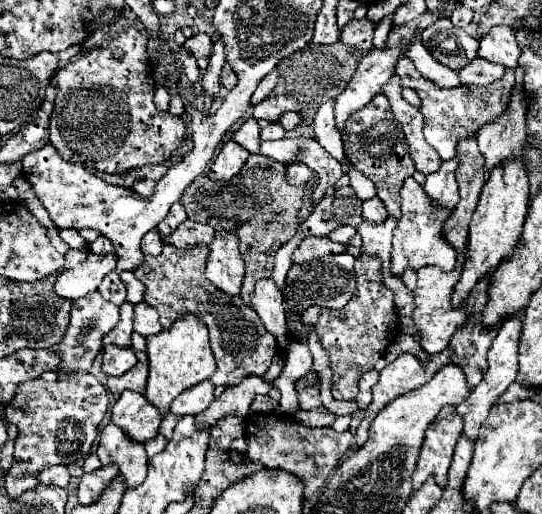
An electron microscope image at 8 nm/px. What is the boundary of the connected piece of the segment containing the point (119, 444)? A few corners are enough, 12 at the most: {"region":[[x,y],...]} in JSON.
{"region":[[112,422],[96,454],[118,466],[126,490],[146,478],[144,444],[126,442]]}

